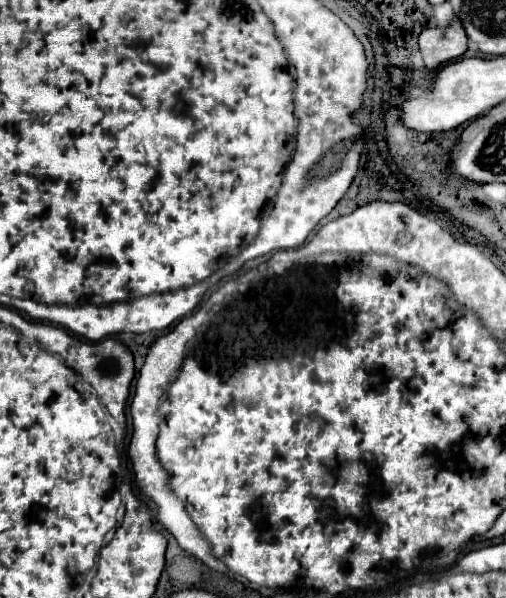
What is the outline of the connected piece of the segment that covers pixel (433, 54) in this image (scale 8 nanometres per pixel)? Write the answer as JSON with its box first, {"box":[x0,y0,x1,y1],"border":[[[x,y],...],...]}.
{"box":[420,18,466,70],"border":[[[458,18],[446,28],[426,28],[420,34],[420,50],[428,70],[452,62],[466,52],[466,32]]]}

